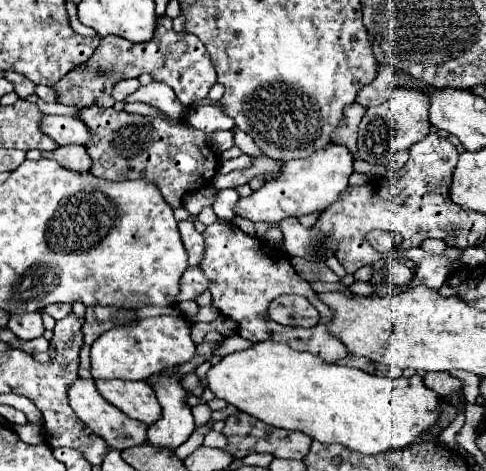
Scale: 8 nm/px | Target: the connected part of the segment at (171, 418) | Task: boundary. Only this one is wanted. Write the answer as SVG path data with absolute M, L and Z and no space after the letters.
M166 369L160 383L156 383L154 391L164 409L160 421L148 427L148 443L158 449L178 449L194 431L194 419L190 407L186 403L186 391L182 389L178 379L172 379L174 369Z

